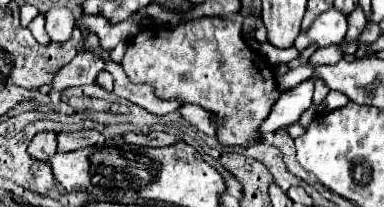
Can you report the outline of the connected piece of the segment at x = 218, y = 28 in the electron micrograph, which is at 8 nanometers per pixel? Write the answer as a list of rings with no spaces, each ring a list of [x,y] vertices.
[[[198,18],[196,22],[178,24],[176,28],[148,24],[146,34],[136,34],[136,38],[128,42],[121,64],[130,82],[150,82],[156,96],[166,100],[182,98],[184,104],[196,104],[208,112],[214,112],[221,121],[217,138],[222,145],[248,148],[258,140],[258,128],[270,114],[276,98],[280,98],[280,92],[276,90],[274,72],[246,46],[240,30],[240,22],[226,22],[222,18]]]

